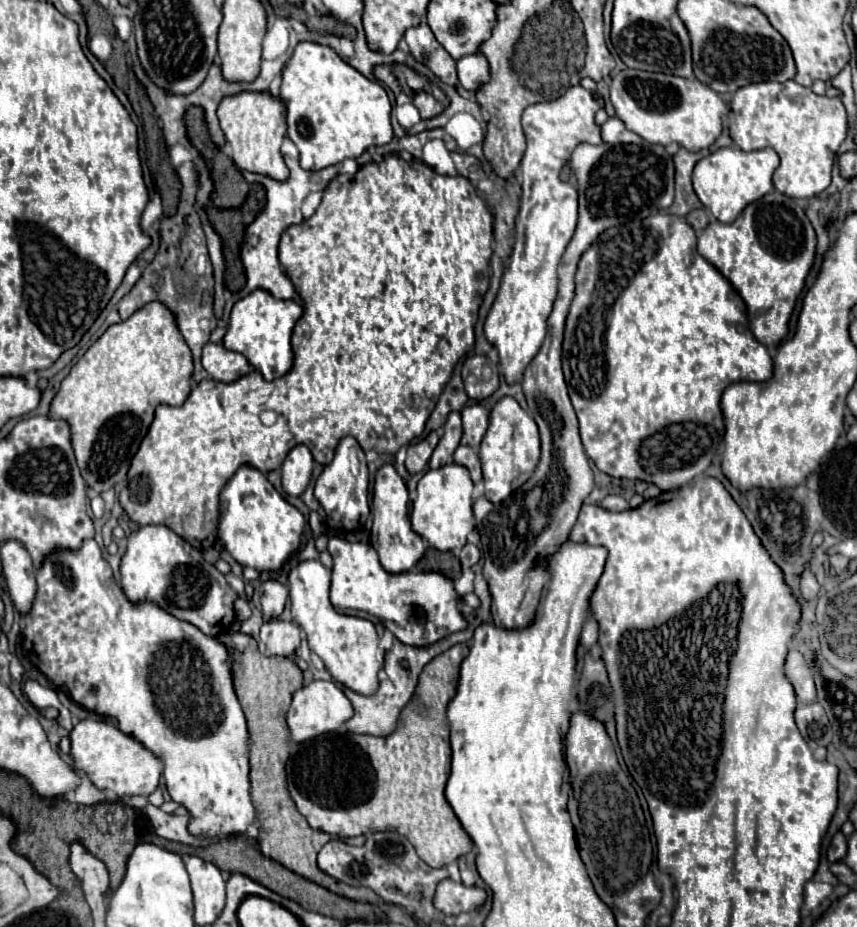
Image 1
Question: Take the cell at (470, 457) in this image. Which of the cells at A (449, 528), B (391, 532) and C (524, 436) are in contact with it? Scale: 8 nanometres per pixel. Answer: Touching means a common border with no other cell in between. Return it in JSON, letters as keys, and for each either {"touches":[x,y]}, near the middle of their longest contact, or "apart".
{"A":{"touches":[467,470]},"B":"apart","C":{"touches":[481,466]}}

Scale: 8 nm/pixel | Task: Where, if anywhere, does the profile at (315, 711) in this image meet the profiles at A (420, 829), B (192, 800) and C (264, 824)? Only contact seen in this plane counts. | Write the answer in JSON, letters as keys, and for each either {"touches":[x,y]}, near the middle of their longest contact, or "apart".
{"A":{"touches":[314,737]},"B":"apart","C":{"touches":[286,714]}}

